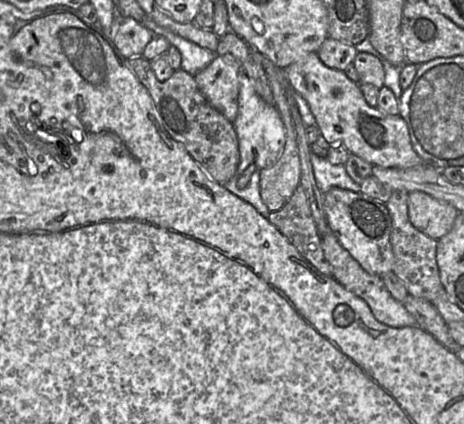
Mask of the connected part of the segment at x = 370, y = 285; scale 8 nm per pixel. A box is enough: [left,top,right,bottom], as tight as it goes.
[321,230,417,327]

